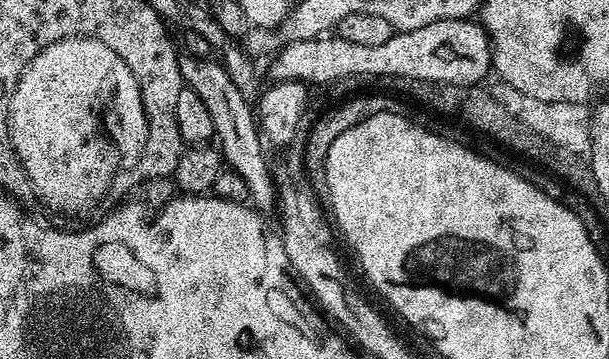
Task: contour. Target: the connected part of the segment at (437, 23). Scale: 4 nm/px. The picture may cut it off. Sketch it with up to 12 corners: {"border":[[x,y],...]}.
{"border":[[475,19],[435,20],[383,46],[293,40],[273,81],[394,76],[476,86],[493,71]]}

